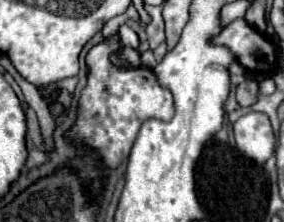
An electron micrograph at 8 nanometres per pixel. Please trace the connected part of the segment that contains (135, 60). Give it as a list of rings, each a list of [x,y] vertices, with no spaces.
[[[123,47],[121,55],[113,57],[113,59],[115,59],[115,63],[121,63],[121,65],[133,65],[133,67],[139,65],[139,53],[135,49],[129,49],[129,47]]]

